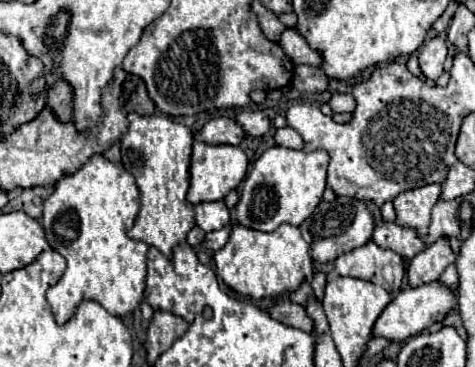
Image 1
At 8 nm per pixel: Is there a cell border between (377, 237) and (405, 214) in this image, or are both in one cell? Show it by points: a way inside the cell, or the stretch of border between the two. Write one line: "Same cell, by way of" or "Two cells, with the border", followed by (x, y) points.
Two cells, with the border (394, 222), (400, 225), (400, 227), (407, 227), (413, 229), (422, 238)

